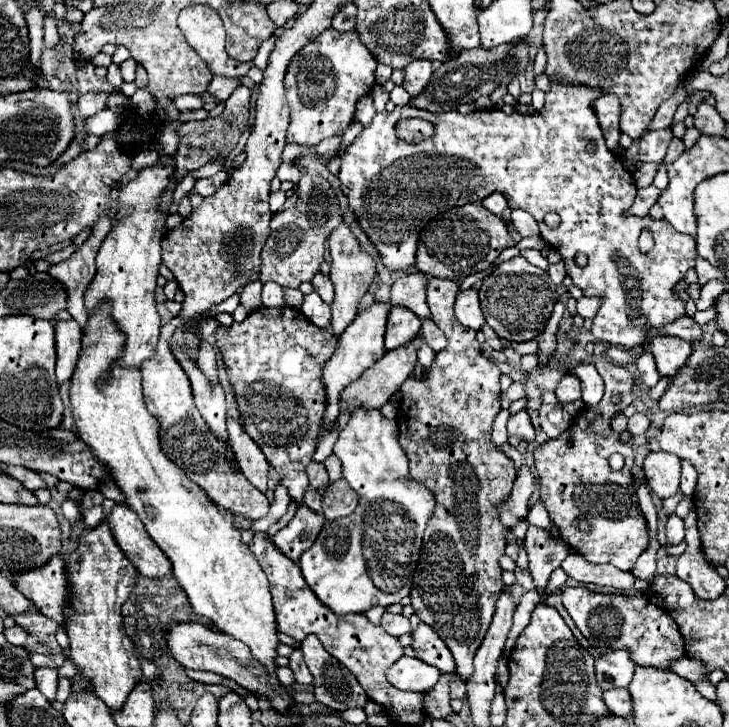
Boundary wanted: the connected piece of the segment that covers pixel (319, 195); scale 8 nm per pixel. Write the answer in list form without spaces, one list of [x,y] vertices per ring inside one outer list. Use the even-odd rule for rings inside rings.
[[[303,174],[295,206],[273,214],[271,236],[261,252],[261,282],[277,282],[283,288],[299,288],[299,284],[311,282],[323,260],[327,236],[341,224],[339,202],[335,196],[329,196],[329,190],[329,182],[321,176]]]

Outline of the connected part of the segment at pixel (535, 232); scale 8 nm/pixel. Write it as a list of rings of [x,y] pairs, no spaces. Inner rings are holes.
[[[513,208],[511,210],[511,220],[517,228],[517,232],[527,238],[527,236],[539,236],[539,226],[535,222],[535,218],[531,214],[527,214],[525,210],[519,210],[519,208]]]

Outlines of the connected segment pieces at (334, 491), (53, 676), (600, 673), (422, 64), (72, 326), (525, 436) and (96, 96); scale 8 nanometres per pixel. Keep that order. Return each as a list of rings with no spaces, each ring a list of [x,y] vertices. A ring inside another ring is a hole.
[[[339,478],[339,480],[331,482],[329,488],[323,492],[321,506],[323,506],[325,518],[335,520],[335,518],[353,514],[353,510],[357,508],[357,502],[359,502],[359,498],[353,492],[353,488],[347,486],[345,478]]]
[[[35,668],[35,684],[37,684],[37,690],[49,700],[53,702],[55,700],[55,694],[57,694],[57,680],[59,680],[59,672],[57,668]]]
[[[613,650],[595,660],[597,682],[603,690],[611,688],[627,688],[633,678],[635,664],[629,658],[627,650]]]
[[[413,60],[409,66],[405,66],[405,78],[403,78],[403,88],[413,96],[421,94],[421,90],[427,86],[431,78],[431,62],[429,60]]]
[[[65,320],[55,324],[55,342],[57,342],[57,382],[71,378],[77,354],[81,346],[81,328],[75,320]]]
[[[521,410],[517,414],[511,414],[509,424],[507,424],[507,430],[509,430],[509,444],[511,446],[517,446],[521,440],[531,442],[535,438],[533,424],[531,424],[529,414],[525,410]]]
[[[91,90],[83,96],[79,96],[79,102],[77,102],[77,108],[81,112],[81,116],[89,118],[89,116],[95,116],[97,112],[101,112],[103,108],[107,108],[107,92],[99,92],[99,90]]]

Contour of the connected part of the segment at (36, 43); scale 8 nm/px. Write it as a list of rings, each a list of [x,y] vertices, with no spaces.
[[[29,6],[29,10],[25,10],[25,18],[27,18],[29,34],[31,34],[31,62],[37,62],[37,66],[41,66],[43,12],[41,10],[33,10],[33,6]]]

